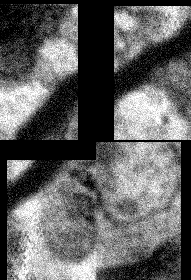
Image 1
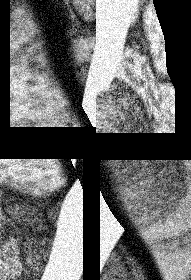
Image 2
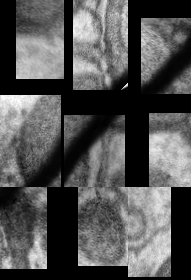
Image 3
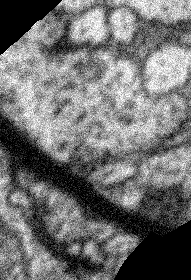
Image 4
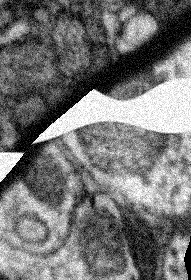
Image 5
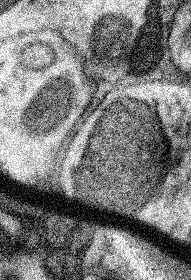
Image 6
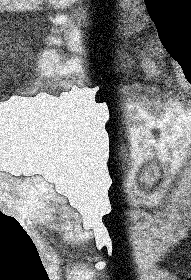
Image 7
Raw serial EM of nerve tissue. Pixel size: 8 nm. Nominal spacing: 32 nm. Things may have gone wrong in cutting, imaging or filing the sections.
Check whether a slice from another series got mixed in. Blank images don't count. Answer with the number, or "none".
4

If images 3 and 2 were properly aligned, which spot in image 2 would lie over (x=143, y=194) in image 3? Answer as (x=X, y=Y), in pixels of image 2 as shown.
(x=33, y=91)

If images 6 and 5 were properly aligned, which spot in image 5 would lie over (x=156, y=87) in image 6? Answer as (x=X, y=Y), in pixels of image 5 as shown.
(x=147, y=201)

